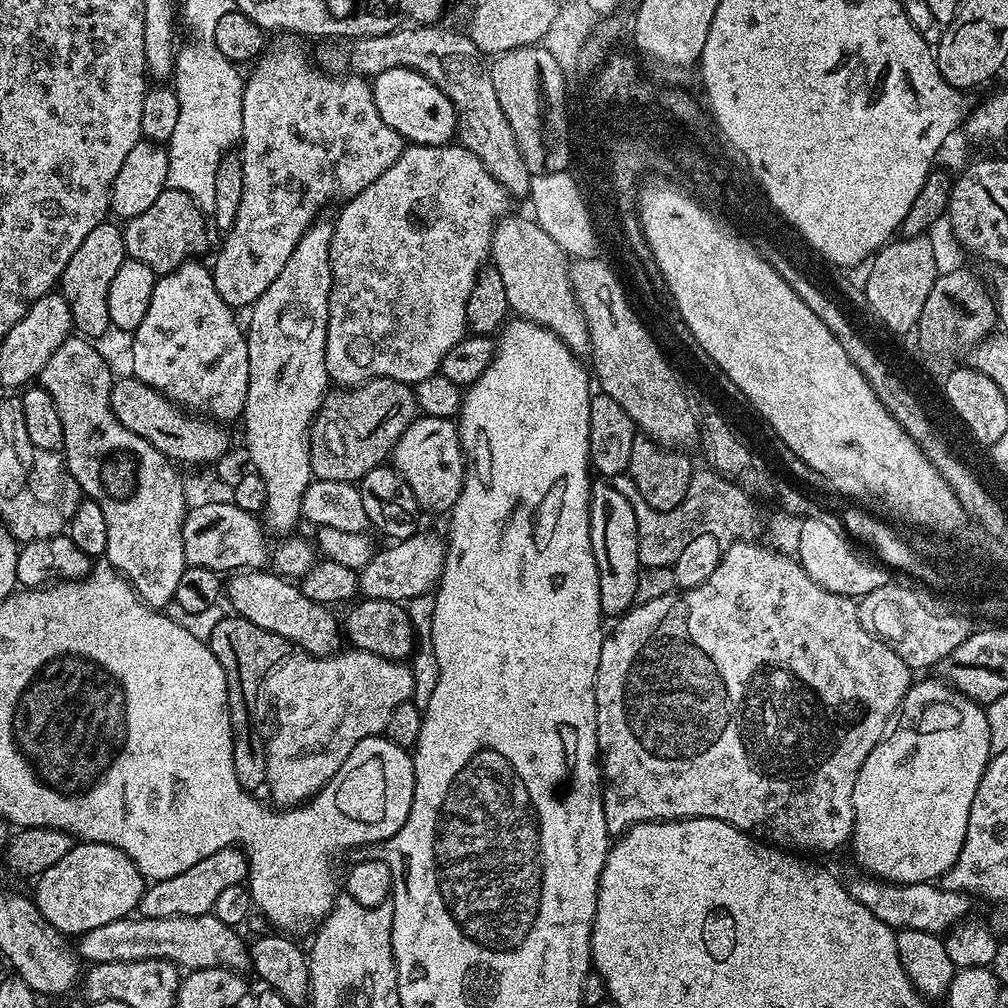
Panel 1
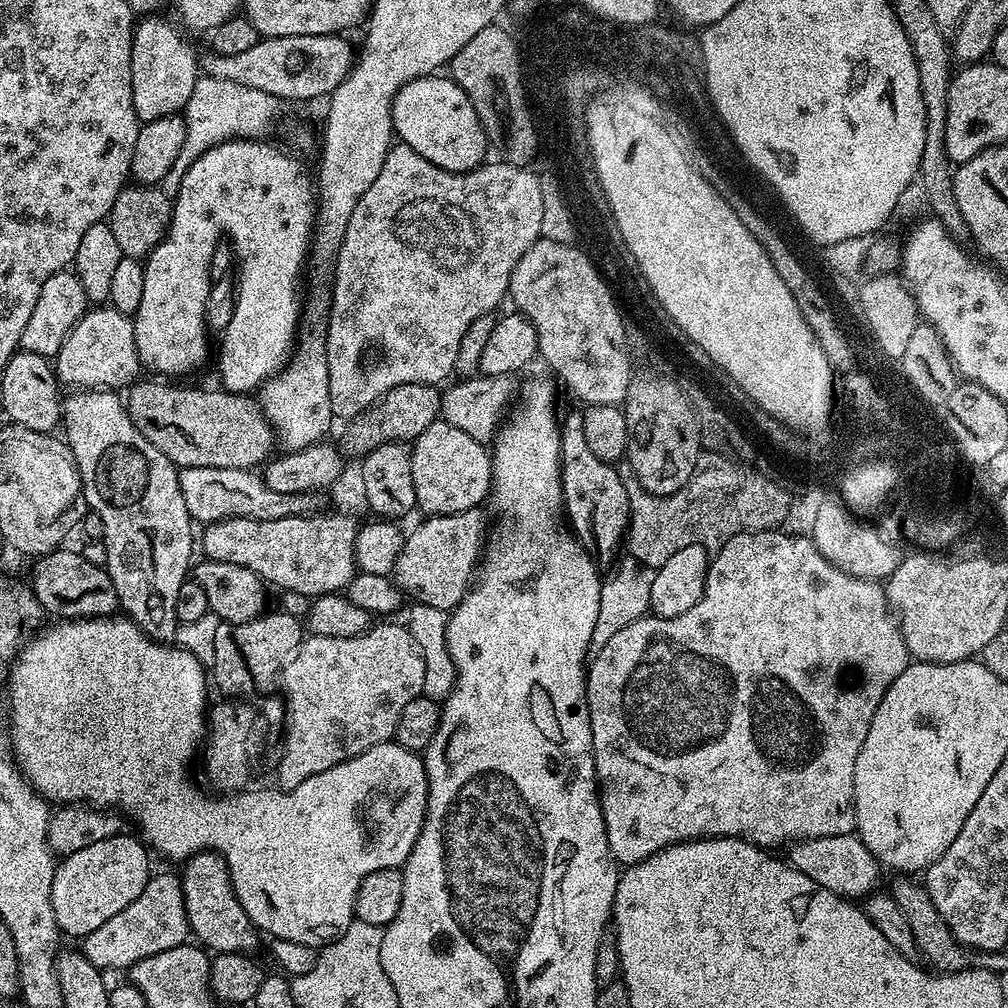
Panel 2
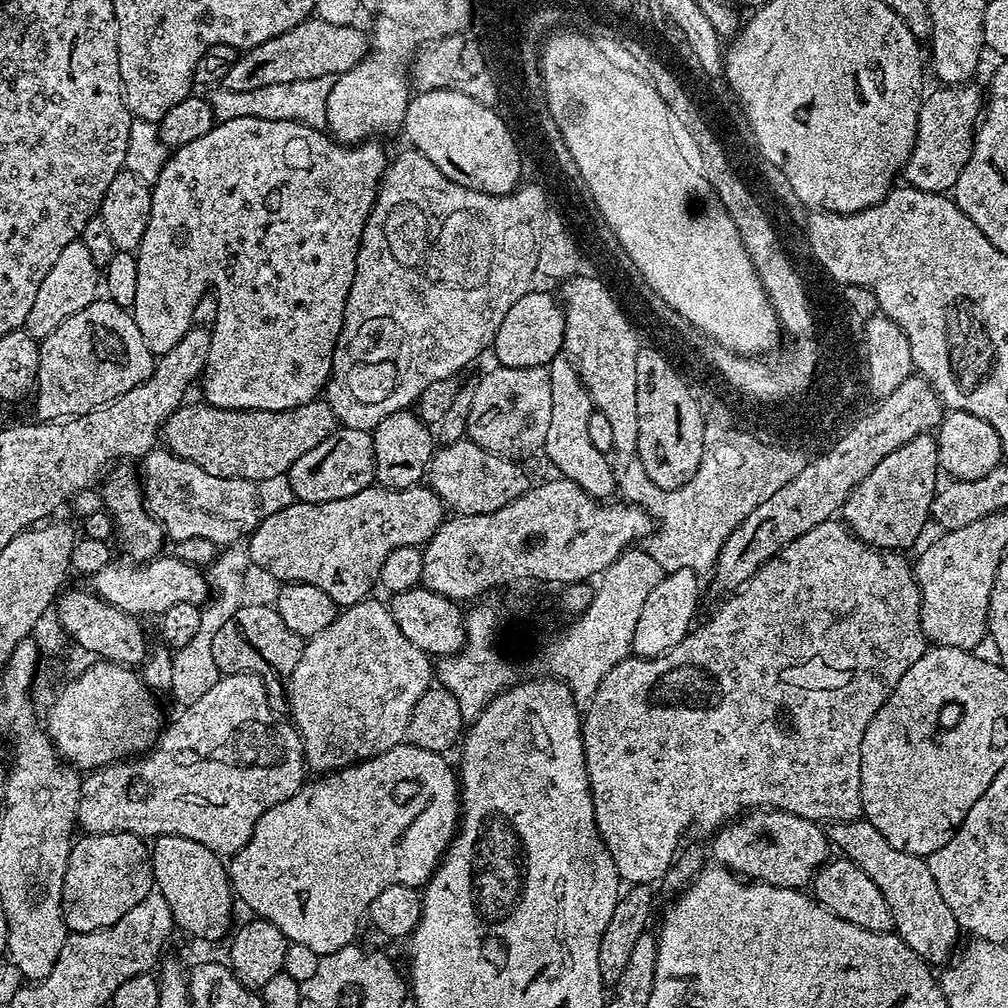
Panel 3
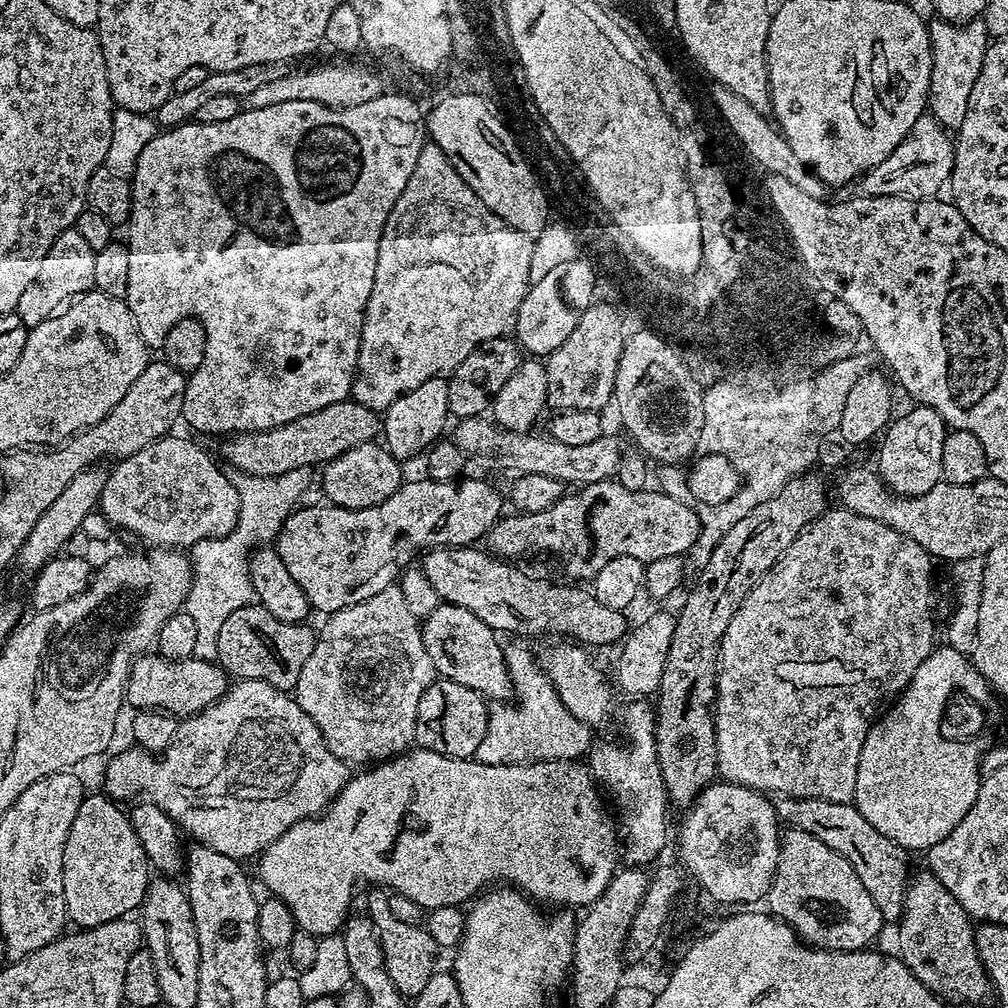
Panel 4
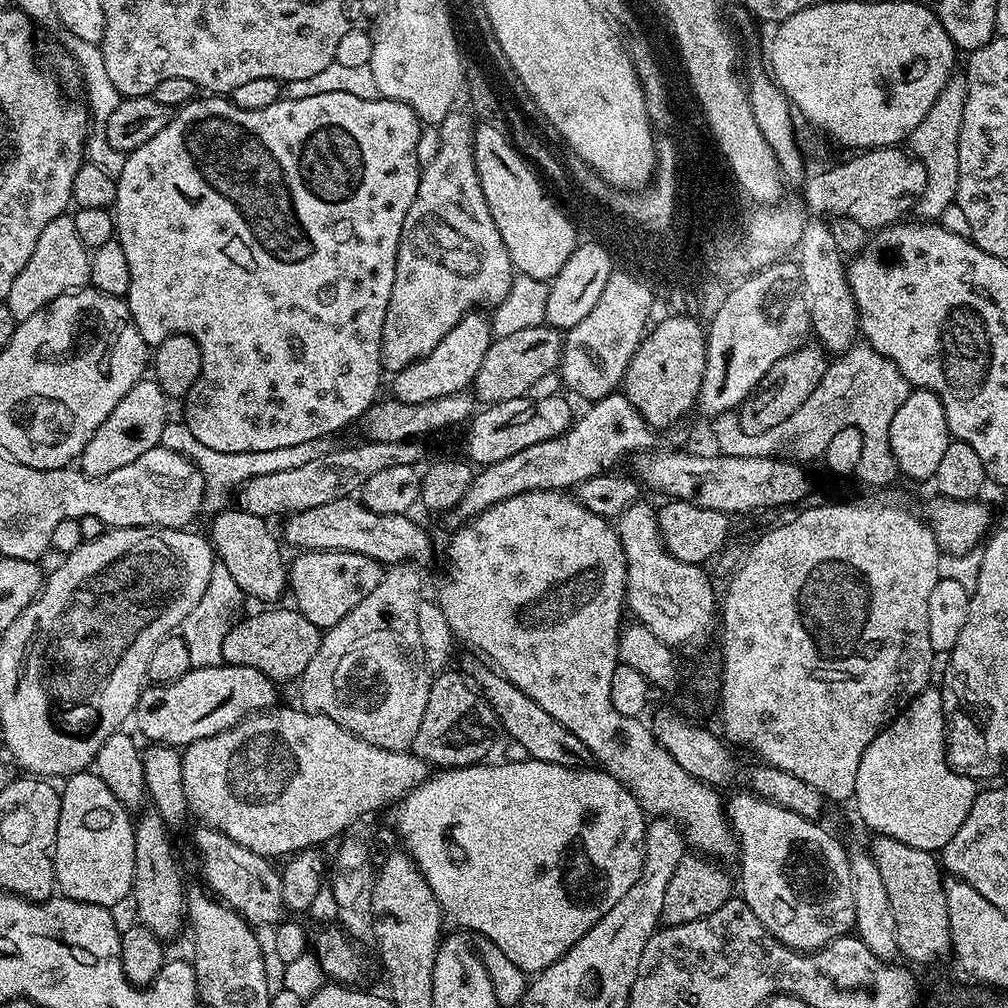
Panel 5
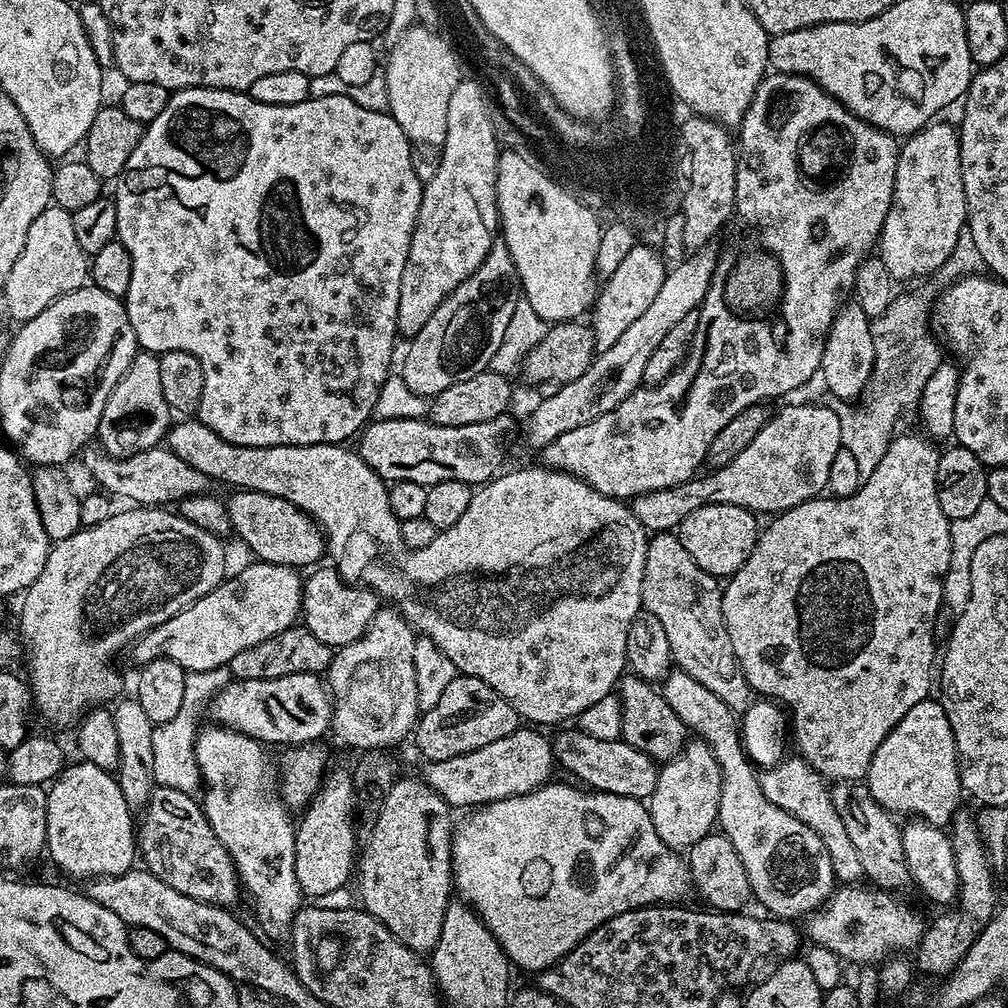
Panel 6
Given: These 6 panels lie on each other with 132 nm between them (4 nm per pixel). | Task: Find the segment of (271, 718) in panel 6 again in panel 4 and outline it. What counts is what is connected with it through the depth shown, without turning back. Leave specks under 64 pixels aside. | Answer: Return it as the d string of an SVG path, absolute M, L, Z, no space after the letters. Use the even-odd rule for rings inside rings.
M141 654L132 663L128 674L126 700L136 710L159 710L177 718L187 718L222 699L229 687L230 677L219 663L195 659L167 660L158 654Z

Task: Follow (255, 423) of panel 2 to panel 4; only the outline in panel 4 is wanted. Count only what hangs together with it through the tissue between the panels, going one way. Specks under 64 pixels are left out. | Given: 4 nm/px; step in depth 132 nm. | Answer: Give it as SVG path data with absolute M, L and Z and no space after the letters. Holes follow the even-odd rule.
M347 398L274 429L229 435L223 441L225 444L220 452L224 455L223 463L229 469L246 475L280 475L299 467L324 466L362 443L375 441L381 432L382 420L377 409L367 408L357 400Z

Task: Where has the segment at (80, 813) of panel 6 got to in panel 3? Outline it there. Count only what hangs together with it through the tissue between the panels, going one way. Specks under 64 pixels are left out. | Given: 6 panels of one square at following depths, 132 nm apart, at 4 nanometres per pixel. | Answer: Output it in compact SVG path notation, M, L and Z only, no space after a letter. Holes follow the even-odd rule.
M125 832L81 835L72 845L62 886L62 910L69 933L102 930L118 922L153 888L152 854L141 837Z

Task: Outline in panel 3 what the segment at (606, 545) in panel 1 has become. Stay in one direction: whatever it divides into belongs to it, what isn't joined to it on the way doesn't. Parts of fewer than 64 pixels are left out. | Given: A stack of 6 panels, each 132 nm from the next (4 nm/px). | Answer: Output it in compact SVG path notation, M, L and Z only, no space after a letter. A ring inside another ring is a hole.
M567 355L556 356L551 364L547 365L547 369L550 374L550 427L546 430L543 455L548 455L549 462L560 471L557 473L563 479L572 480L578 486L582 486L582 490L586 490L586 494L590 494L594 499L607 501L617 495L618 472L615 467L612 469L612 464L608 461L609 457L600 452L598 446L594 446L594 442L590 442L590 414L594 410L591 396Z

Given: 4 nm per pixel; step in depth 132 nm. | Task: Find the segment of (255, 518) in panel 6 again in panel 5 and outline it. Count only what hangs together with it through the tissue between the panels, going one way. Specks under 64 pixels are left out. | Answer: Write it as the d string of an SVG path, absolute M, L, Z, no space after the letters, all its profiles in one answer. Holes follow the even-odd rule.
M345 498L343 500L335 500L334 502L326 502L326 506L314 506L310 510L302 510L301 512L293 512L287 517L288 520L284 524L284 536L282 532L282 540L285 545L293 544L296 550L307 550L310 552L357 552L363 556L369 556L371 560L378 561L382 566L391 566L393 564L402 564L405 562L411 562L413 565L421 566L432 556L432 544L428 541L428 536L411 520L412 516L405 514L400 515L398 513L375 513L374 510L365 508L361 501L356 498Z

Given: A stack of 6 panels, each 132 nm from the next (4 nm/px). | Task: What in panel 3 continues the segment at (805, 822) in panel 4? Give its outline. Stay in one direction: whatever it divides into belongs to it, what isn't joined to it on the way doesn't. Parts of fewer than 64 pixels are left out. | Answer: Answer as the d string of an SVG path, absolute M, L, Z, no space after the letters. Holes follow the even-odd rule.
M863 818L833 823L827 829L828 842L843 859L853 860L862 871L882 890L882 898L886 898L886 906L890 910L892 926L904 944L932 966L945 965L955 953L954 946L960 938L954 914L950 914L950 906L938 894L938 886L934 882L934 874L930 874L927 859L914 854L906 854L906 850L894 850L869 820Z

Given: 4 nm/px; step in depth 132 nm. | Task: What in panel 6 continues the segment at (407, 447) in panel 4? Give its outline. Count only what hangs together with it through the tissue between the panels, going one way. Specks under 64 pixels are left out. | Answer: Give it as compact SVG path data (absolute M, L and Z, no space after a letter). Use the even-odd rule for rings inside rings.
M502 242L493 243L482 266L478 266L474 274L470 274L440 303L438 310L430 314L426 326L422 326L422 330L418 330L418 334L407 341L408 349L404 352L404 361L400 364L398 375L414 394L431 398L446 390L446 386L454 386L454 382L466 382L466 378L474 378L474 374L489 371L491 358L497 353L505 337L506 326L513 317L515 304L521 298L520 280L510 258L510 250Z

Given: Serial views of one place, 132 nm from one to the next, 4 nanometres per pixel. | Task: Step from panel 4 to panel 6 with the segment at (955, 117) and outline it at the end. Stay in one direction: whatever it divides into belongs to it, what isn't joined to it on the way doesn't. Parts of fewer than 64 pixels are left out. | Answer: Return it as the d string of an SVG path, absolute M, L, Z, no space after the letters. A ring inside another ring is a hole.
M940 123L924 125L899 145L894 194L878 241L879 258L896 282L931 277L950 258L958 234L966 228L960 134L953 125Z

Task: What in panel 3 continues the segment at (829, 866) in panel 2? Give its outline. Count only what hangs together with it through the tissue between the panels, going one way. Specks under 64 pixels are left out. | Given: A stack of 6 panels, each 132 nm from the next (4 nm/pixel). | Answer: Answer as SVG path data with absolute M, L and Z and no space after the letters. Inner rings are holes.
M757 808L755 810L749 810L739 818L731 821L727 826L720 829L719 832L715 833L711 837L712 840L712 852L710 848L710 856L712 856L717 865L721 868L727 868L730 872L735 872L737 876L741 878L747 878L752 882L759 882L762 884L773 884L774 886L778 886L779 888L798 888L801 890L807 889L809 885L811 885L812 879L816 876L817 872L820 871L821 868L824 867L825 864L828 863L830 859L830 845L828 842L828 834L827 831L817 821L807 820L806 818L802 818L801 816L795 816L794 814L790 814L789 812L778 812L774 808Z

